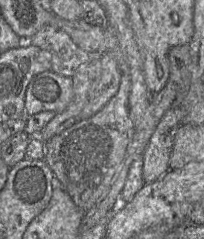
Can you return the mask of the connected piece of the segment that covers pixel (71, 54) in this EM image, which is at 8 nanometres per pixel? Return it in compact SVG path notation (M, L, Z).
M51 25L42 27L28 42L49 52L51 56L51 71L65 77L72 78L78 68L88 63L93 56L82 50L66 32Z

